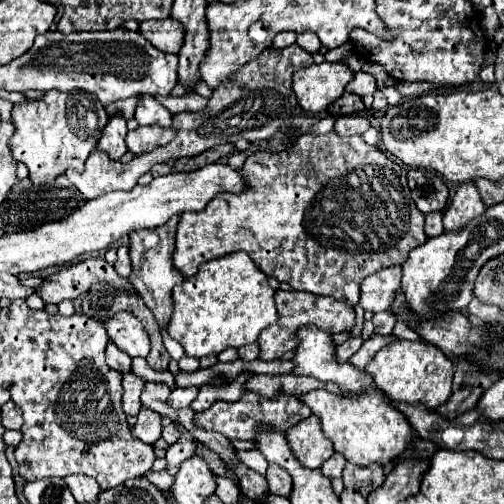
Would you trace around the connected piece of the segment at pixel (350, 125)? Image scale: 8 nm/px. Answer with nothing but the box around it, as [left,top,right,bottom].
[335,116,369,136]

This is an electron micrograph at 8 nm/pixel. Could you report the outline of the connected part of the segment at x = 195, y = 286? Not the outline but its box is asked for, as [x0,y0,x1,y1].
[167,252,277,358]

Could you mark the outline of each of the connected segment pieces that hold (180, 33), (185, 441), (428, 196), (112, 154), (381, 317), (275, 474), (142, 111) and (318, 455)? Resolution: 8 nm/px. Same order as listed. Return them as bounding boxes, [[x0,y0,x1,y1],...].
[[139,18,185,54],[167,428,195,466],[409,170,449,212],[97,114,127,160],[372,311,396,336],[265,464,291,496],[135,94,171,126],[287,416,335,468]]

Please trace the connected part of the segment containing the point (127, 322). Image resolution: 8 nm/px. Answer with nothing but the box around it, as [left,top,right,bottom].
[105,312,149,358]

